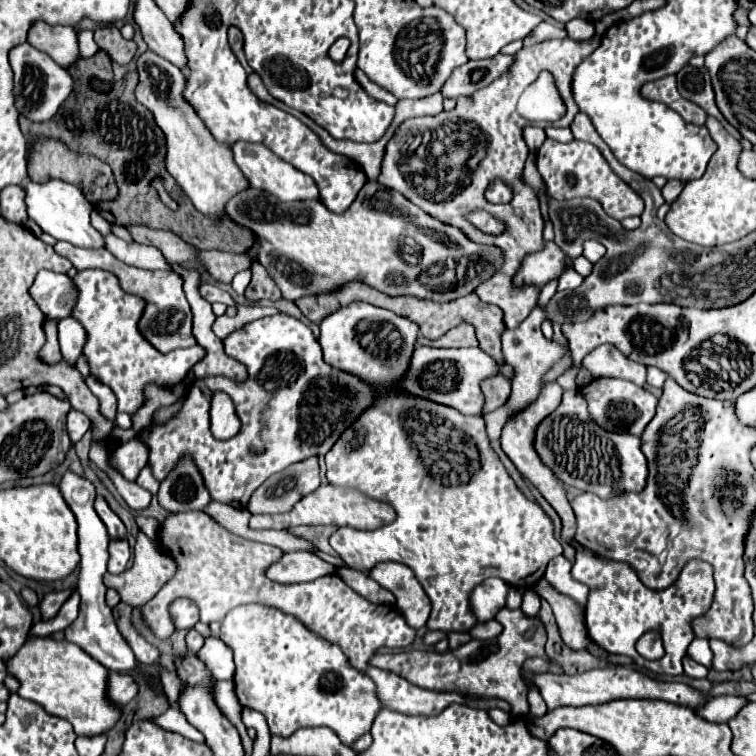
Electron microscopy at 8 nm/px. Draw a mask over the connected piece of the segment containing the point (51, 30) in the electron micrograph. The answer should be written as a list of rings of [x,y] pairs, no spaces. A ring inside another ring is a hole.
[[[43,21],[33,23],[27,39],[35,49],[47,53],[61,67],[71,67],[79,59],[79,41],[73,27],[51,27]]]

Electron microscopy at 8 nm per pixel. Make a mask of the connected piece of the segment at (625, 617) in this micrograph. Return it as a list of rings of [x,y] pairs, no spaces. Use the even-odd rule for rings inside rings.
[[[577,547],[575,561],[571,574],[575,581],[581,581],[589,587],[589,601],[585,605],[585,625],[589,631],[589,637],[601,645],[605,651],[615,655],[627,655],[633,659],[637,667],[645,667],[657,675],[681,675],[681,659],[687,653],[689,643],[693,641],[693,619],[705,615],[713,601],[713,567],[709,563],[691,559],[685,563],[683,571],[679,573],[677,581],[663,589],[653,591],[645,587],[637,573],[627,563],[617,563],[611,559],[605,559],[585,547]],[[657,631],[663,639],[665,655],[657,661],[643,659],[635,651],[637,639],[647,633]]]

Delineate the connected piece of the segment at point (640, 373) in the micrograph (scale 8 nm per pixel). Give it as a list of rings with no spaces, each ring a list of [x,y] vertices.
[[[601,345],[583,359],[583,367],[593,377],[623,377],[635,385],[645,385],[645,367],[621,355],[613,345]]]

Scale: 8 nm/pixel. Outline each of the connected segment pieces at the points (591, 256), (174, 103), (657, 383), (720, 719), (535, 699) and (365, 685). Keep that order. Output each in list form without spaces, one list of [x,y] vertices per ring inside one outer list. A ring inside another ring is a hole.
[[[585,241],[585,251],[583,251],[583,255],[585,255],[591,263],[597,263],[597,261],[605,255],[605,249],[603,249],[603,245],[597,243],[597,241]]]
[[[147,51],[137,59],[137,73],[139,85],[135,89],[135,97],[155,115],[157,125],[167,137],[167,171],[189,195],[197,211],[211,219],[221,219],[225,215],[225,201],[249,187],[249,181],[243,179],[233,161],[231,147],[217,143],[197,111],[193,111],[193,107],[185,101],[185,75],[173,63]]]
[[[647,367],[647,383],[653,387],[663,387],[667,375],[657,367]]]
[[[709,697],[709,701],[705,703],[705,707],[701,707],[701,711],[697,711],[703,719],[713,721],[713,723],[727,723],[729,719],[733,719],[741,707],[745,707],[745,703],[749,703],[745,697]]]
[[[530,686],[527,699],[529,703],[530,714],[533,717],[542,717],[548,712],[547,705],[535,686]]]
[[[239,605],[231,609],[221,623],[221,641],[235,655],[235,693],[243,707],[263,713],[271,735],[289,737],[301,727],[329,727],[337,733],[343,745],[353,745],[361,735],[371,729],[371,723],[381,709],[375,695],[373,681],[359,673],[347,657],[341,653],[339,645],[325,643],[319,635],[309,631],[297,617],[287,615],[275,607],[265,605]]]

